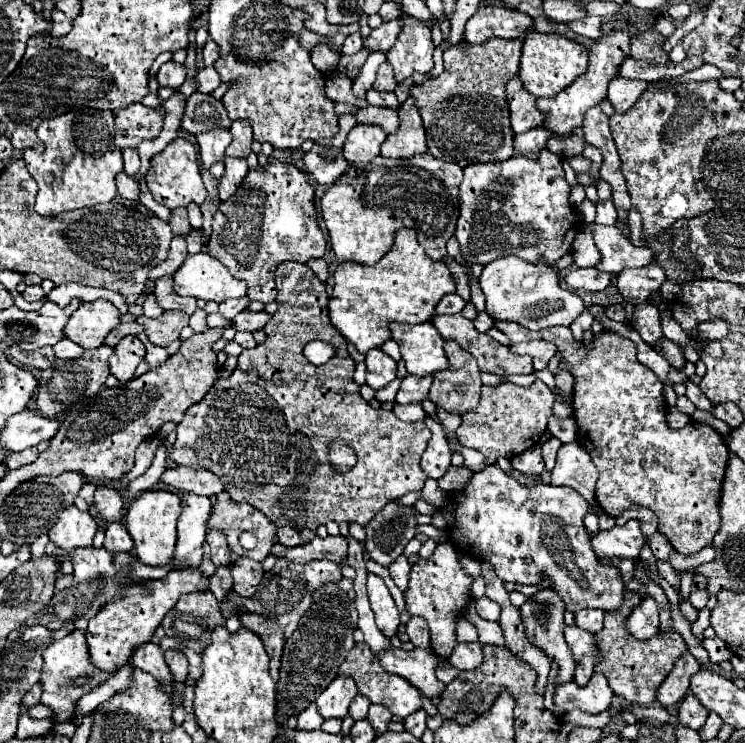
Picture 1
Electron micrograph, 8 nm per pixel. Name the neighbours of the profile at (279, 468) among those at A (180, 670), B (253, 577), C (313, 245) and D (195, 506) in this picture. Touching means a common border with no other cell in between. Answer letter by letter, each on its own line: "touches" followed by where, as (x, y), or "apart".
A: apart
B: apart
C: touches (277, 268)
D: apart

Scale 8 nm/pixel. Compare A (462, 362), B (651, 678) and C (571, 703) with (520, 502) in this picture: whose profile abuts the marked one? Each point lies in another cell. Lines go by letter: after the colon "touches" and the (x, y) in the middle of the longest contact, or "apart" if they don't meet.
A: apart
B: touches (619, 606)
C: apart

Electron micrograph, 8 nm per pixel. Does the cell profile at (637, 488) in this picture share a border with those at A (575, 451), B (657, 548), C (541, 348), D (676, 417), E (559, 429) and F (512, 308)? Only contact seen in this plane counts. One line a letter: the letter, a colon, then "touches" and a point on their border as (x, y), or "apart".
A: touches (593, 463)
B: touches (667, 539)
C: touches (539, 339)
D: touches (670, 425)
E: touches (577, 427)
F: touches (528, 327)

